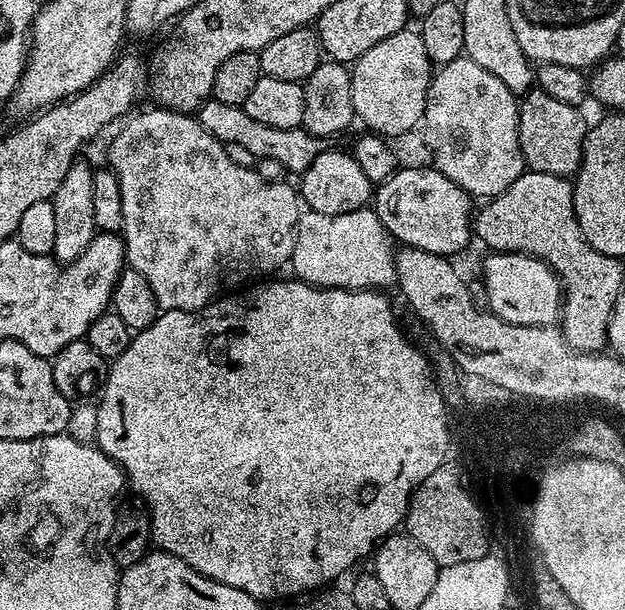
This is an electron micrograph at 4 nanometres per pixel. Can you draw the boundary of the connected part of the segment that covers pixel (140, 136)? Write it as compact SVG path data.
M169 109L153 110L142 111L135 119L127 118L117 128L119 131L115 133L114 140L110 143L108 167L118 178L120 201L124 203L124 221L120 234L123 243L126 244L126 261L133 271L140 273L148 280L148 285L152 285L152 293L156 293L156 301L162 311L201 311L203 307L209 307L219 297L233 292L251 281L273 276L277 272L274 271L277 267L284 266L285 268L290 263L295 227L300 214L300 195L295 188L293 191L286 183L265 183L256 172L249 171L248 168L241 167L236 160L230 159L229 153L231 154L231 152L220 140L212 137L212 133L208 133L198 124L198 120L193 114Z

